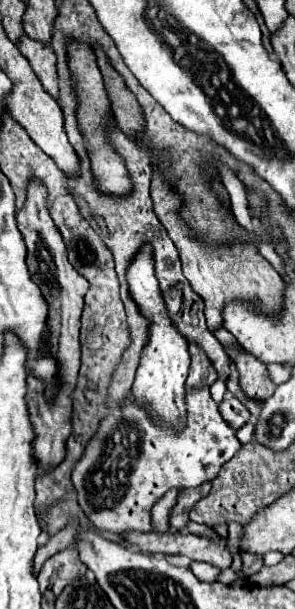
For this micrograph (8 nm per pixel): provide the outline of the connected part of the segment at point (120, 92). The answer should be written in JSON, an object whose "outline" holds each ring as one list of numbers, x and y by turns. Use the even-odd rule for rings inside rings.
{"outline":[[101,47,95,49,95,55,97,55,97,65,99,65,101,73,103,73,105,91,109,95,109,101,111,101,111,107,113,107,113,115,117,115,119,127,127,135,139,131,141,125,143,125,143,117,141,117,141,109,139,109,135,97,125,87,121,75,109,65,109,61,107,61,105,53,101,51]]}

